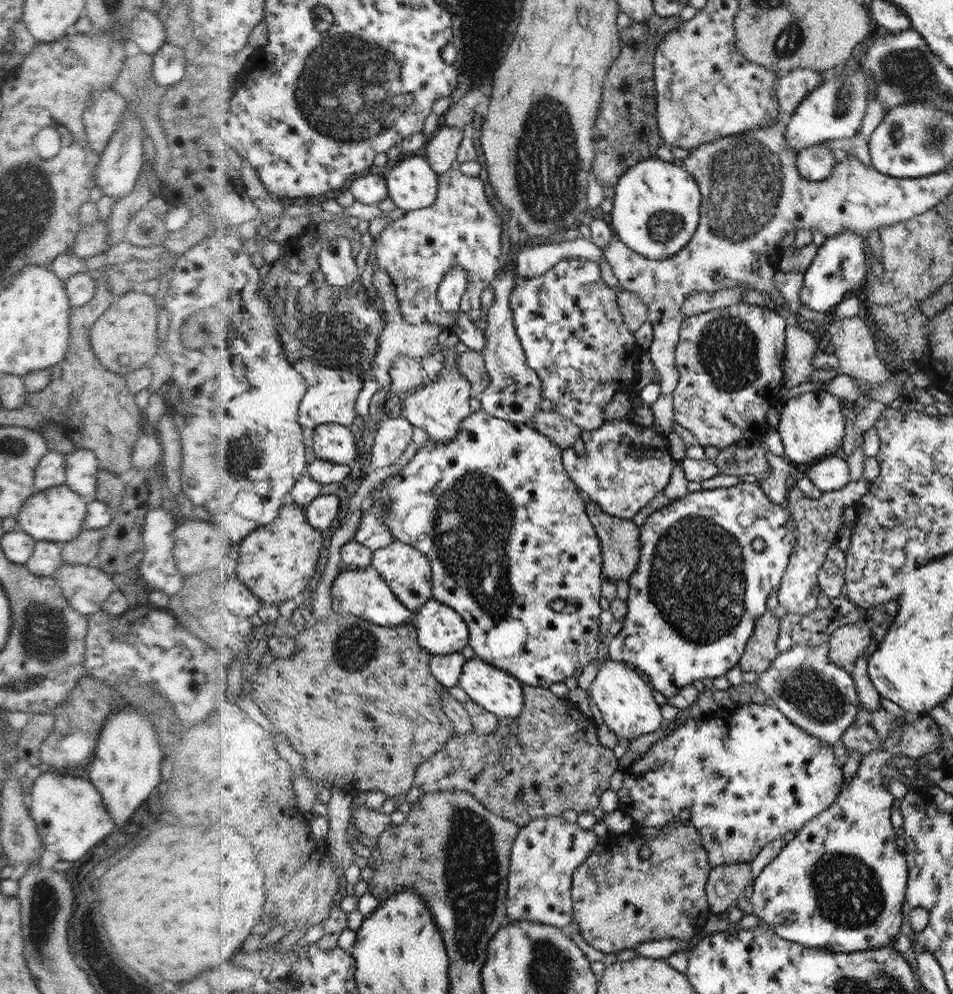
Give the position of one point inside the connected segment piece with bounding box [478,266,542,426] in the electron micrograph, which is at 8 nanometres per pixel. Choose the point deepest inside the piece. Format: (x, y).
(514, 393)

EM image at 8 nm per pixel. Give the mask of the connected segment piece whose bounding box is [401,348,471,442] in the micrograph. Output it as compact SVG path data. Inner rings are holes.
M448 349L444 352L444 368L440 371L438 381L427 381L421 388L408 397L401 410L402 416L408 418L414 426L424 428L430 438L448 442L458 436L464 418L470 415L471 386L460 369L460 352Z

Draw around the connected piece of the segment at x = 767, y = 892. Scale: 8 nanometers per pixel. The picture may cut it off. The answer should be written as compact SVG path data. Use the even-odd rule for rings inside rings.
M885 748L872 750L863 756L859 770L854 778L843 784L836 801L818 818L808 821L796 832L793 840L787 842L782 852L754 878L750 899L753 913L780 938L812 949L842 953L896 944L910 868L907 866L907 856L902 856L894 844L896 836L890 824L894 798L880 782L880 768L890 759L892 754Z

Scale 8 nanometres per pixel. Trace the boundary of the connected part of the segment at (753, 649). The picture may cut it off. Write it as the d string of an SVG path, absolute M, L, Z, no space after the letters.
M768 610L756 621L755 632L747 642L746 652L739 658L742 672L760 674L772 664L779 655L777 638L780 619Z

